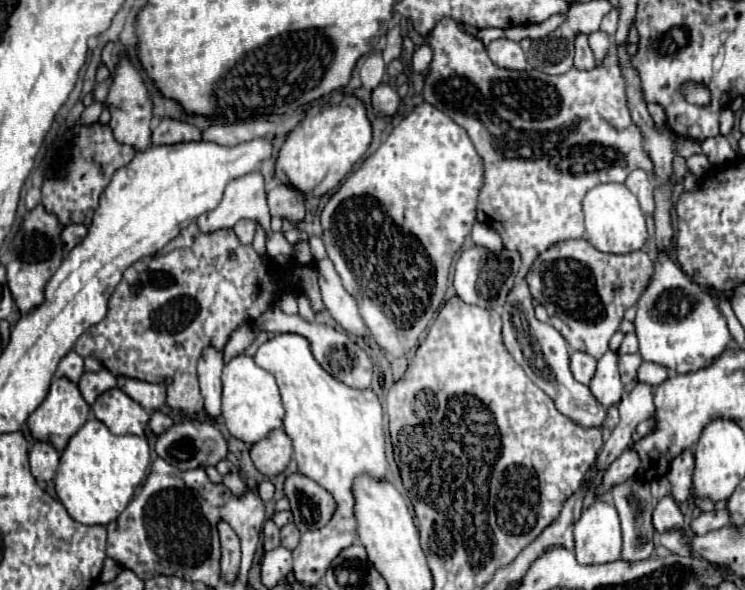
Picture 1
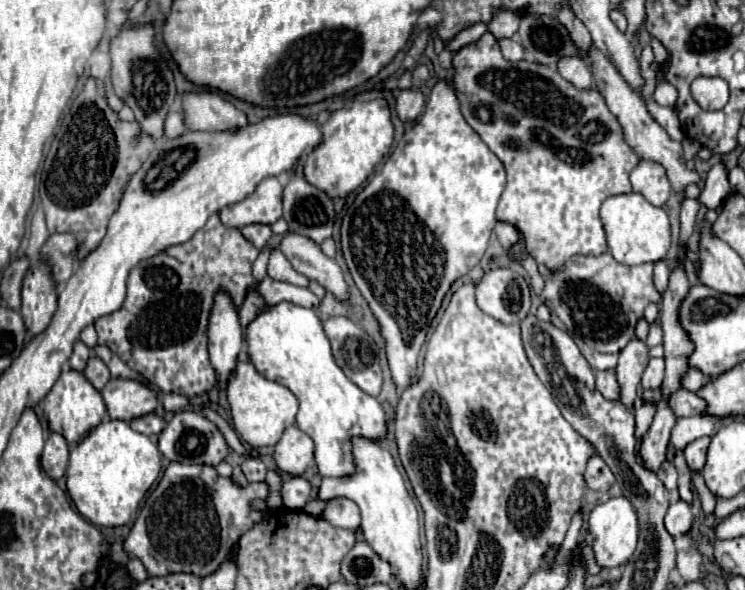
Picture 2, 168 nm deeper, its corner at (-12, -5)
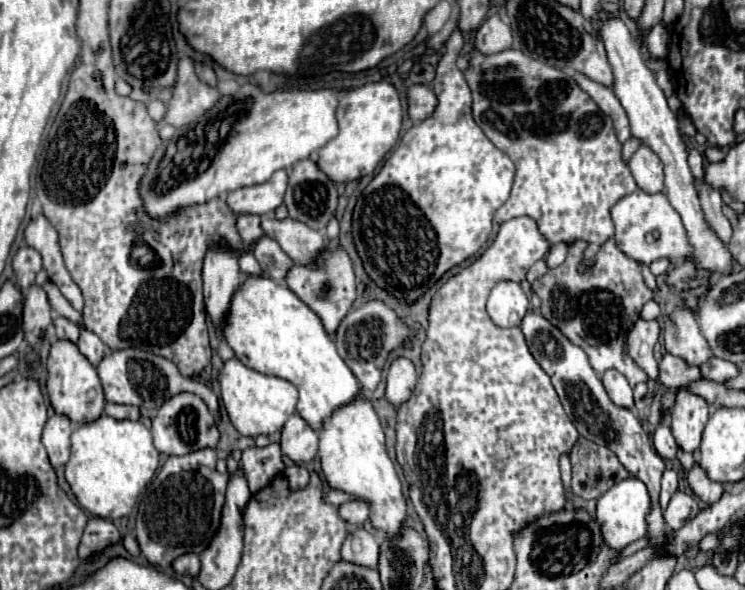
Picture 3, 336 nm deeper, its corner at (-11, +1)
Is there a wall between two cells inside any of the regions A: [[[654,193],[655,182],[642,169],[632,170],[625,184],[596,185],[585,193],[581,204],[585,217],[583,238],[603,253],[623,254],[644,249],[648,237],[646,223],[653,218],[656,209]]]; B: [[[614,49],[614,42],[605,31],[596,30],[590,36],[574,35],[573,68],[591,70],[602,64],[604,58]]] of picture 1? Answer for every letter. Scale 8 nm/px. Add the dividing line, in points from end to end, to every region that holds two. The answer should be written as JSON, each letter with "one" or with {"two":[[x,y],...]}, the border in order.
{"A":{"two":[[625,183],[625,186],[637,199],[644,215],[649,219]]},"B":{"two":[[588,36],[588,46],[593,52],[597,63]]}}

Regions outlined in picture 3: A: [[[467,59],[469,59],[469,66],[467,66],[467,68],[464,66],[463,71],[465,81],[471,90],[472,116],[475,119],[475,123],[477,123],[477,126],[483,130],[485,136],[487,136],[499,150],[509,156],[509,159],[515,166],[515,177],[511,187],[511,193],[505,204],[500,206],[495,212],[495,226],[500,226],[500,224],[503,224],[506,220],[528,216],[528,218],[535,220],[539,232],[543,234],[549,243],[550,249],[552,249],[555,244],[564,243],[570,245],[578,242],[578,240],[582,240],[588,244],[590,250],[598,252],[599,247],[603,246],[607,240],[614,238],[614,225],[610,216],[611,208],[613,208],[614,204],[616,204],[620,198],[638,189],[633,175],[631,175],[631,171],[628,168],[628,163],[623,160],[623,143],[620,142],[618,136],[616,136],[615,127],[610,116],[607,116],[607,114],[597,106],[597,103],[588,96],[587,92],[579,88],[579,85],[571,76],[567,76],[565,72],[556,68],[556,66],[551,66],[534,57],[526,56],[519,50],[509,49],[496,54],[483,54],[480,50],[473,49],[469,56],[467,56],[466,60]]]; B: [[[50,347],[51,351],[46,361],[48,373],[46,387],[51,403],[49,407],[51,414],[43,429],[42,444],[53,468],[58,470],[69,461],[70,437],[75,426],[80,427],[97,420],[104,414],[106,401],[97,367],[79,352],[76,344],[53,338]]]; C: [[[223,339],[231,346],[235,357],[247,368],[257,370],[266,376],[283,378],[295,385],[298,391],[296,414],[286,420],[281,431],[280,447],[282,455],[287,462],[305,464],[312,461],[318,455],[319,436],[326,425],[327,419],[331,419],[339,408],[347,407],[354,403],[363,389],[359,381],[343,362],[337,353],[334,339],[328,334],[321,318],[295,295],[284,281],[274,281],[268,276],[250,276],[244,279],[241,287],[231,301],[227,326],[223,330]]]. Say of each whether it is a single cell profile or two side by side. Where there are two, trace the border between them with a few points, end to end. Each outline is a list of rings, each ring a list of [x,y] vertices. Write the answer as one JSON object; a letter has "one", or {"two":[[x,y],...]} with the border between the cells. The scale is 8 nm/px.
{"A":"one","B":{"two":[[51,412],[65,415],[75,425]]},"C":{"two":[[296,414],[307,424],[318,432]]}}

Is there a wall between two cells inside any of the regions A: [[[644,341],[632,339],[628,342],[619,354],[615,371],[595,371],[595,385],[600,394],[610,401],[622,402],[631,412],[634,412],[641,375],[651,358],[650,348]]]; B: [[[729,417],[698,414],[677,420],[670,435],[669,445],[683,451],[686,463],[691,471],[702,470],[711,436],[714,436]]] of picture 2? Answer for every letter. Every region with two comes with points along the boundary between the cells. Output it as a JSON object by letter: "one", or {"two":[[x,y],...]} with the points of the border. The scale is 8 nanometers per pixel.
{"A":{"two":[[615,371],[616,380],[620,386],[619,400]]},"B":{"two":[[710,437],[701,435],[690,441],[683,450]]}}

